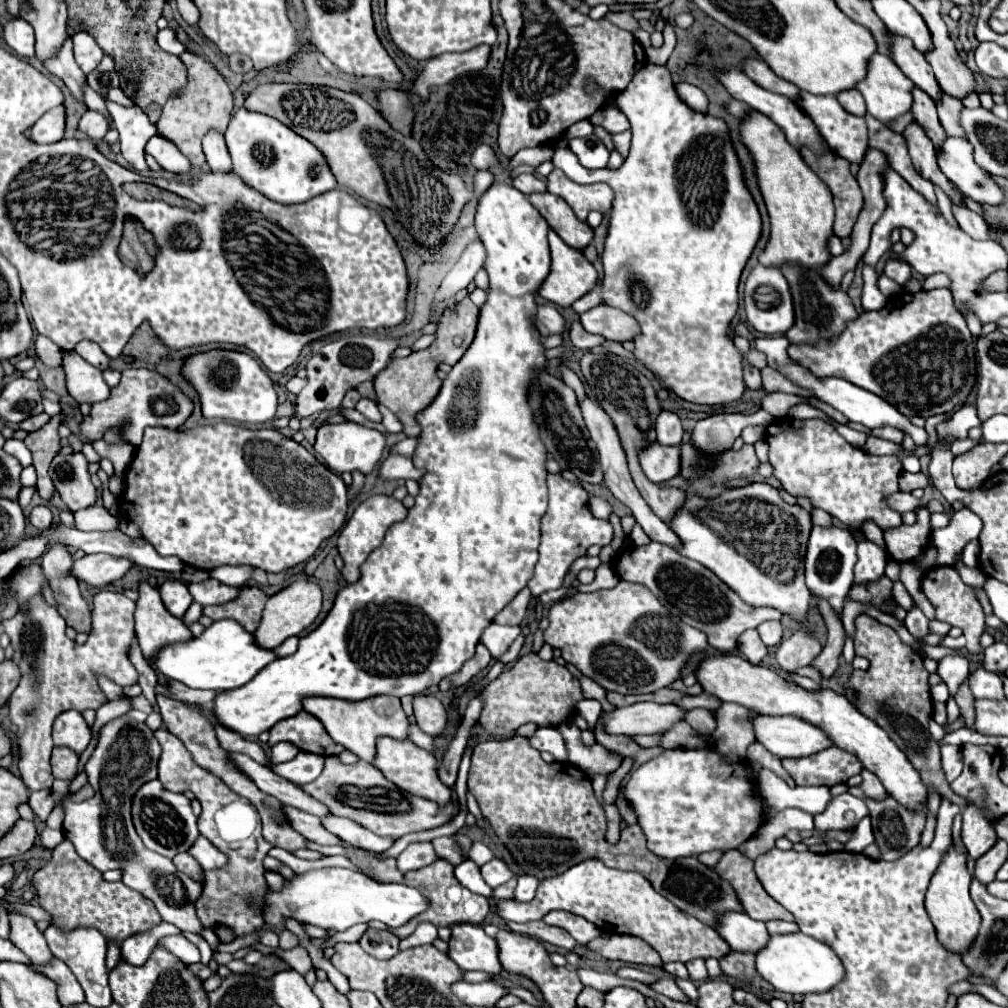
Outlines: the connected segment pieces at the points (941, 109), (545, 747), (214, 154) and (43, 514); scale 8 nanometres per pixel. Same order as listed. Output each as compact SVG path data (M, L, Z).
M944 95L942 103L938 105L938 115L940 115L940 123L944 127L944 131L950 135L950 137L966 137L962 125L960 125L960 113L962 113L964 105L960 99L954 99L954 97L948 97Z
M542 727L534 733L534 737L530 739L530 743L538 749L538 751L548 751L554 755L556 761L568 761L568 749L566 743L560 735L560 731L556 727Z
M210 133L204 139L204 155L208 159L210 171L220 171L220 173L230 173L232 171L232 159L228 155L224 137L218 133Z
M36 505L28 517L30 517L30 523L38 529L48 529L52 523L52 511L48 509L48 505Z

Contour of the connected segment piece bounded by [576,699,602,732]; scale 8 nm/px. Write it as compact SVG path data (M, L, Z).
M582 699L582 701L576 705L576 711L578 711L578 715L582 715L582 717L588 721L588 729L594 732L594 725L596 725L600 713L602 713L600 701L596 701L596 699Z

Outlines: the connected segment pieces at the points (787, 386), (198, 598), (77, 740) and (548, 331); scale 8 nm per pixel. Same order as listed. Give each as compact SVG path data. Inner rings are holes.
M764 367L762 369L762 385L764 385L764 391L772 393L772 391L782 391L782 393L794 393L794 395L802 395L802 397L810 397L812 393L790 383L786 377L778 375L778 371L770 369L770 367Z
M206 579L202 583L190 583L188 589L190 589L190 595L194 597L194 601L204 605L204 607L228 603L238 593L236 587L228 587L216 579Z
M64 711L54 721L52 739L54 747L68 747L80 755L88 747L92 731L78 711Z
M540 305L536 315L536 327L542 333L542 337L550 335L562 335L564 333L564 319L552 305Z

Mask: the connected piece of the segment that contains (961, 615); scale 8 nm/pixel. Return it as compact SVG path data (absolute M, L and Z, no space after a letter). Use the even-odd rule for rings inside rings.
M926 569L924 577L922 577L922 591L928 597L928 601L934 605L936 619L946 621L952 627L960 627L964 631L964 637L968 639L966 649L972 653L972 657L982 659L982 647L978 645L978 639L980 639L980 635L986 629L986 623L984 623L982 605L978 603L978 597L976 597L978 587L966 585L960 579L956 569Z

